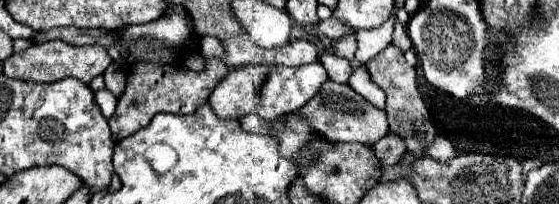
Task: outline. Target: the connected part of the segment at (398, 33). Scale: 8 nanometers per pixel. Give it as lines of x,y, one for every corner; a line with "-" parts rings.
399,22
395,24
395,32
393,32
393,42
391,44
397,46
397,48
401,48
401,52
407,52
411,48
411,40
407,36
407,30

